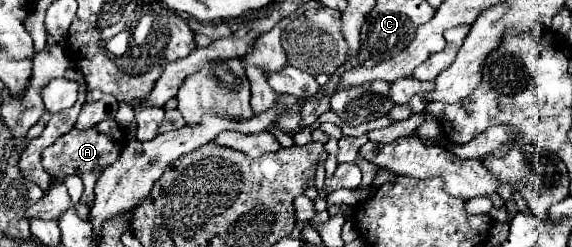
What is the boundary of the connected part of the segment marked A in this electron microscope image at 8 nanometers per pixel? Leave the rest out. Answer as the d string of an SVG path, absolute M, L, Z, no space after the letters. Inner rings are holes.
M109 119L105 123L99 123L87 131L79 131L79 129L71 129L69 133L65 133L63 137L59 137L59 141L55 141L51 147L47 147L43 151L43 167L45 171L51 173L53 181L63 181L67 175L77 175L83 179L85 191L81 197L81 203L91 205L95 199L93 187L99 179L99 175L103 173L103 167L109 167L123 151L125 147L125 137L121 137L121 127L115 119Z

